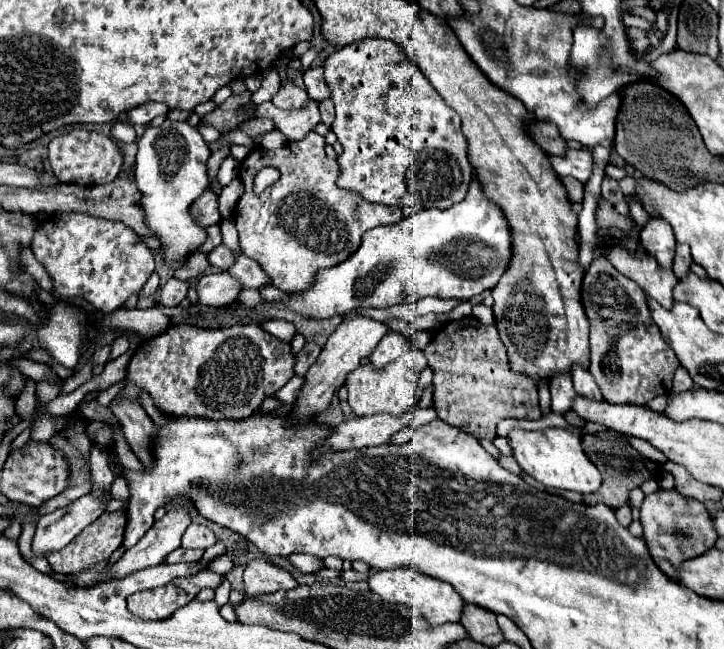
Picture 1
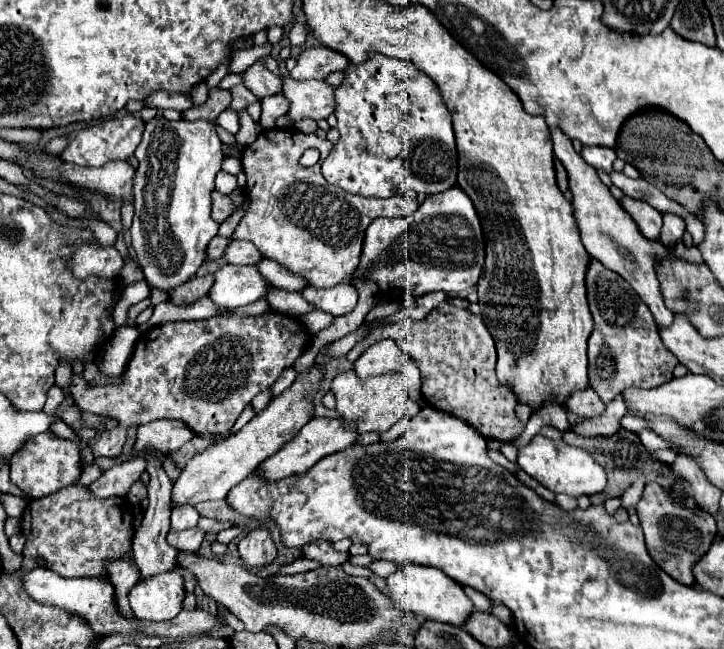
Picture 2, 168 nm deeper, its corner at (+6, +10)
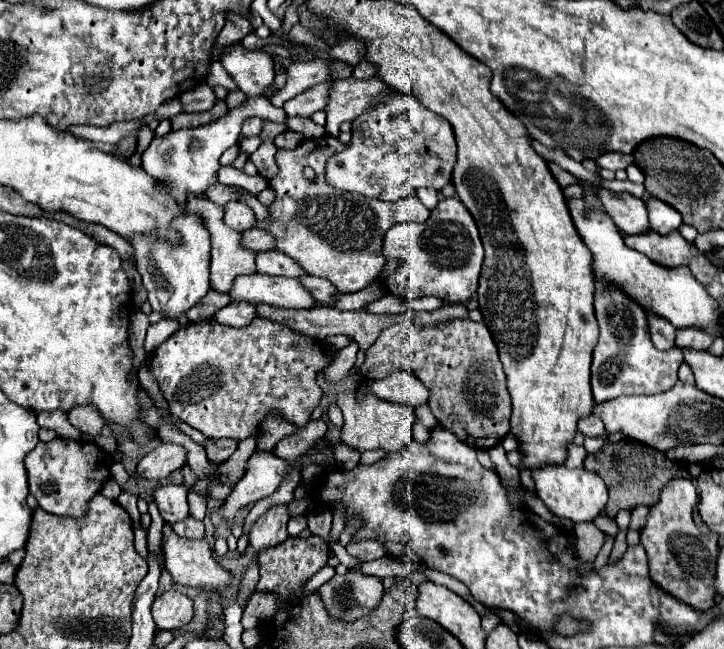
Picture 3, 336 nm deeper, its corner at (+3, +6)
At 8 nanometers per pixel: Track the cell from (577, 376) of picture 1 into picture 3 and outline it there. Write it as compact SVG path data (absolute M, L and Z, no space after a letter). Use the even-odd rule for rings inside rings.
M590 414L578 420L578 430L584 436L600 436L604 432L604 422L596 414Z

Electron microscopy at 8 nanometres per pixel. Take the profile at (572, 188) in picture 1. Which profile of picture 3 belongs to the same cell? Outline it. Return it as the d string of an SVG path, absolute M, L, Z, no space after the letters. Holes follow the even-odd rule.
M552 162L552 164L548 164L548 166L550 166L550 172L554 174L554 178L556 178L556 182L560 184L560 188L562 188L562 190L578 182L578 180L576 180L576 178L574 178L570 172L566 172L564 168L560 168L558 164L554 164L554 162Z

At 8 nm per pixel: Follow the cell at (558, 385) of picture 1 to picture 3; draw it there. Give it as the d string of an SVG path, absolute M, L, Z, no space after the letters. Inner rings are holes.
M570 442L570 444L568 444L566 466L568 466L568 468L578 468L578 466L582 466L582 462L584 462L584 456L586 456L586 450L584 450L584 446L578 446L578 444Z

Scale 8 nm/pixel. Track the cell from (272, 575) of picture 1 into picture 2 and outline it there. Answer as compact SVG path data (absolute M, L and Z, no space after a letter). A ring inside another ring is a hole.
M257 528L239 542L239 554L249 566L263 566L277 556L277 548L271 540L269 530Z

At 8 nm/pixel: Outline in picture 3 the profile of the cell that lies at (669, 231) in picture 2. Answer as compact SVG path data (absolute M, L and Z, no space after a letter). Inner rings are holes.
M646 198L646 206L648 206L648 216L650 216L650 228L654 232L668 234L668 232L674 232L680 228L680 224L682 224L680 212L676 212L666 202L656 200L656 198Z

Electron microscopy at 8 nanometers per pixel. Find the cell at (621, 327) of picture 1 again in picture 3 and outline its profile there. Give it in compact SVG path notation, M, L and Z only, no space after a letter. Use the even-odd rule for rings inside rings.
M598 280L596 286L594 308L600 324L600 338L592 360L594 402L602 404L624 394L658 394L670 390L678 382L678 366L684 362L682 350L676 346L670 350L658 350L650 340L644 308L610 282Z

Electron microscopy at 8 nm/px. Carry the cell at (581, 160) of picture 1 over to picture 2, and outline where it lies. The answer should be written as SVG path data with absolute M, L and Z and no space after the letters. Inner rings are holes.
M585 146L583 148L583 158L589 162L593 168L603 168L605 172L611 172L611 166L615 162L615 150L605 148L605 146Z

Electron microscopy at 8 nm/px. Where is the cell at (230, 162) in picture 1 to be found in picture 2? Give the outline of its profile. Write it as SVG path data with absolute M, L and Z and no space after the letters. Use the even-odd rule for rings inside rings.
M223 170L217 173L215 178L215 189L222 194L228 195L238 187L237 178Z

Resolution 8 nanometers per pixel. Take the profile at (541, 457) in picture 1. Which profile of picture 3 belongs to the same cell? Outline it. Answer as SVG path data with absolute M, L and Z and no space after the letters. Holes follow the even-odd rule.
M546 464L542 468L532 470L532 478L536 484L536 496L548 506L548 510L556 516L570 518L574 522L592 520L600 514L600 510L606 506L608 500L608 488L596 472L586 468L568 468L566 464Z

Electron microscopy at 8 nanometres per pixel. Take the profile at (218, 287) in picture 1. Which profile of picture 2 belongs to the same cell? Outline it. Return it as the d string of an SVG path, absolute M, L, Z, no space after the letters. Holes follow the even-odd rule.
M225 264L215 274L215 284L209 298L221 308L239 308L269 294L273 286L259 274L257 266L233 266Z

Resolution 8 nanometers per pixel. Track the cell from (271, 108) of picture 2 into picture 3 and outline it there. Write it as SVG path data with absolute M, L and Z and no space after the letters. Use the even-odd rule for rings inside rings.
M318 84L302 94L298 94L296 98L284 102L284 112L288 116L302 116L302 118L310 118L314 112L318 112L320 108L326 106L328 100L328 88L330 84Z

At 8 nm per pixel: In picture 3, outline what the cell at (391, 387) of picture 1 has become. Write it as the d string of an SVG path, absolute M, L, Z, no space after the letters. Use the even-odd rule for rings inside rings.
M340 392L336 404L344 414L342 442L354 446L360 452L374 448L384 448L386 452L398 452L412 440L412 424L416 418L412 410L406 408L404 404L388 404L386 400L378 400L372 394L358 398L356 392Z

